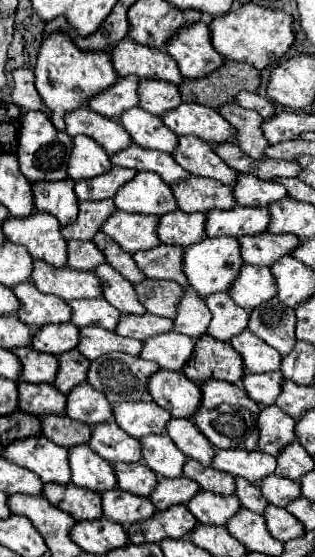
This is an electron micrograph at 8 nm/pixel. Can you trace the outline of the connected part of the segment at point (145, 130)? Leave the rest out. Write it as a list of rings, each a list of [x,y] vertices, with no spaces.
[[[140,107],[124,111],[118,121],[126,129],[130,139],[140,147],[172,153],[178,143],[178,137],[160,121],[160,117],[152,117],[152,113]]]

